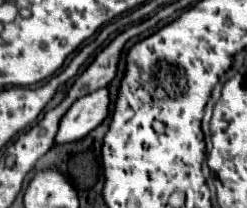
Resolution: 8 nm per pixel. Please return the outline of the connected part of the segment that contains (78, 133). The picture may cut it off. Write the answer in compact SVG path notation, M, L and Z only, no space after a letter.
M101 88L79 98L59 122L55 144L67 144L85 138L93 128L97 128L109 110L109 92Z

